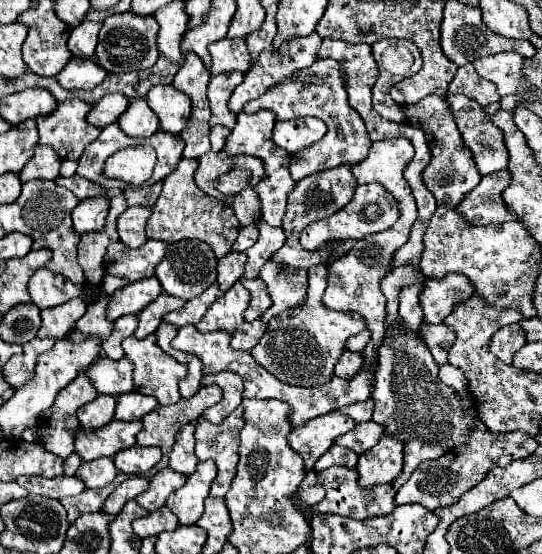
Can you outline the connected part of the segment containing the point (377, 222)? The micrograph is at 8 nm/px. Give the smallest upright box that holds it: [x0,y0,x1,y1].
[301,184,399,250]

